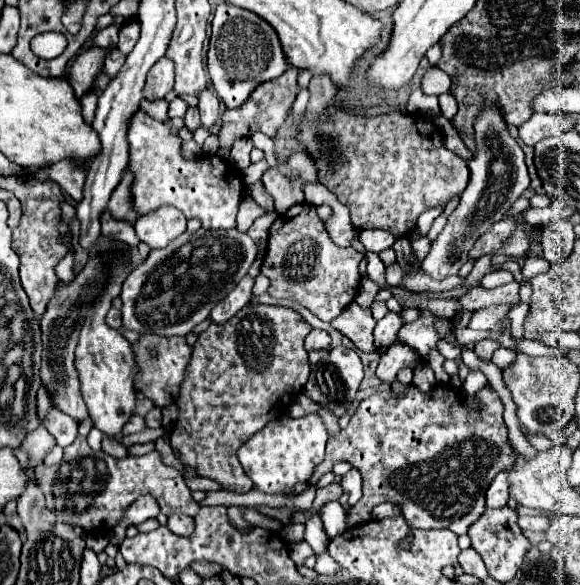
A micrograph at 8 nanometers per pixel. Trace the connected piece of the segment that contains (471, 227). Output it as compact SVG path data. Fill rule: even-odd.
M496 107L484 109L476 121L476 141L478 153L470 159L470 185L460 197L458 207L448 217L448 223L442 235L432 243L430 253L422 261L422 269L432 273L434 279L444 279L452 275L452 271L460 271L462 263L468 259L468 251L474 241L492 225L504 217L504 211L522 195L522 191L530 185L528 167L524 163L524 153L520 145L510 137L506 123ZM440 275L440 277L438 277Z

